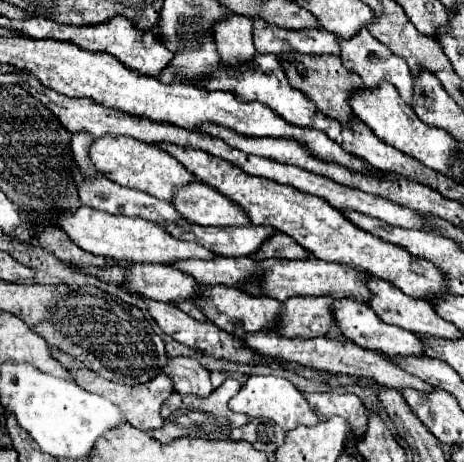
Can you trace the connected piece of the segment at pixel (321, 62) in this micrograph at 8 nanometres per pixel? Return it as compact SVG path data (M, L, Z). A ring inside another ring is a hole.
M299 55L299 59L303 59L303 65L307 67L307 79L303 79L301 75L295 75L295 71L291 71L291 67L287 67L287 63L283 63L291 87L295 87L303 95L307 95L319 107L319 111L325 113L327 117L331 117L343 125L351 123L355 119L355 113L349 105L349 99L365 87L361 77L347 71L341 63L341 59L335 55Z

